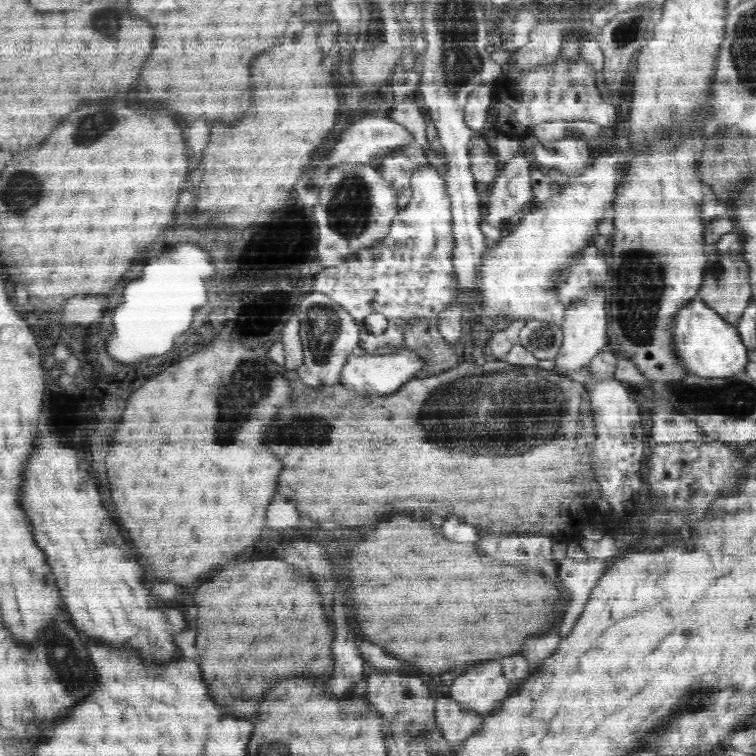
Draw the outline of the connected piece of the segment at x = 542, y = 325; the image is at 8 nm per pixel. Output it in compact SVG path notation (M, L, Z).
M531 318L521 328L517 338L537 359L556 359L562 346L563 327L554 321Z

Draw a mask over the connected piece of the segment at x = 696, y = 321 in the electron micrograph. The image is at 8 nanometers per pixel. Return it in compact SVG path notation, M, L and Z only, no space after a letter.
M700 298L692 300L688 308L684 308L674 324L676 333L676 349L683 362L693 374L702 378L724 379L740 375L747 370L748 345L734 323L730 323L724 315L710 307Z

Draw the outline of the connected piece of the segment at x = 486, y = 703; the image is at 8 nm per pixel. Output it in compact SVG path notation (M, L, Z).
M488 662L449 682L448 699L458 708L486 715L500 704L513 687L500 670L500 662Z

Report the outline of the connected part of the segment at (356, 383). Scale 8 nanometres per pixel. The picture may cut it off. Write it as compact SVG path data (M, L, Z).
M404 344L404 346L396 345L396 348L380 349L372 354L363 348L362 354L356 354L356 351L354 351L348 355L340 372L339 386L346 388L350 393L362 394L366 398L384 398L384 396L396 394L404 384L417 379L432 364L433 360L424 358L420 350L410 348L408 344Z

